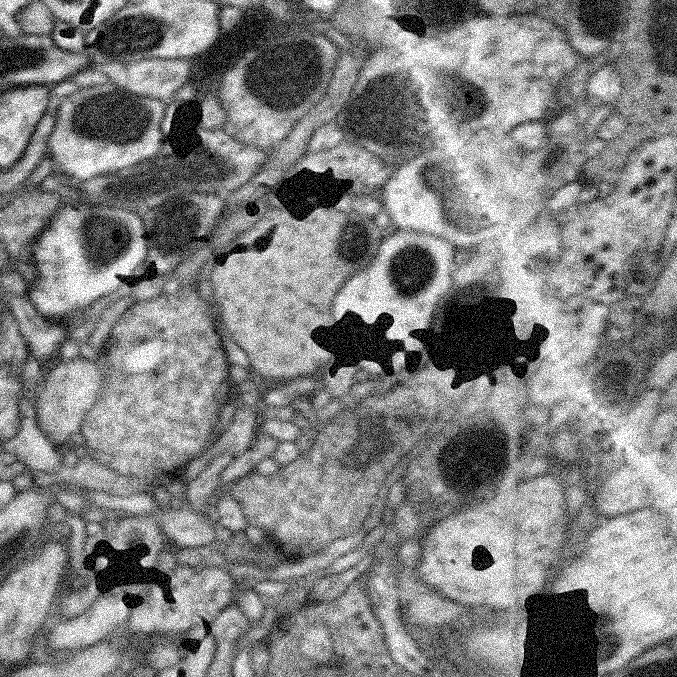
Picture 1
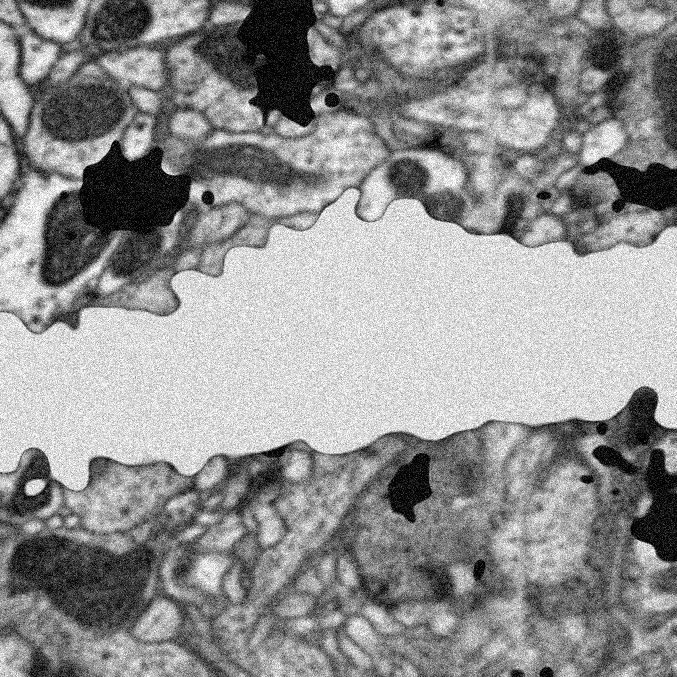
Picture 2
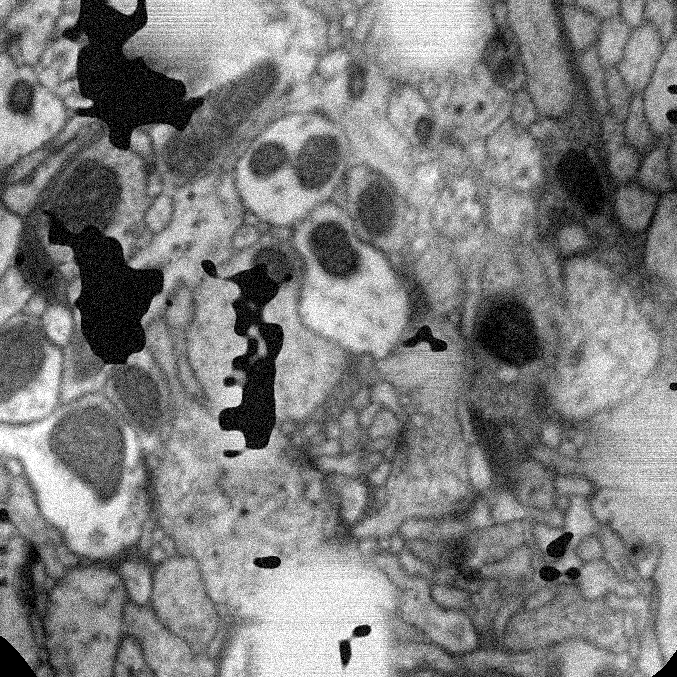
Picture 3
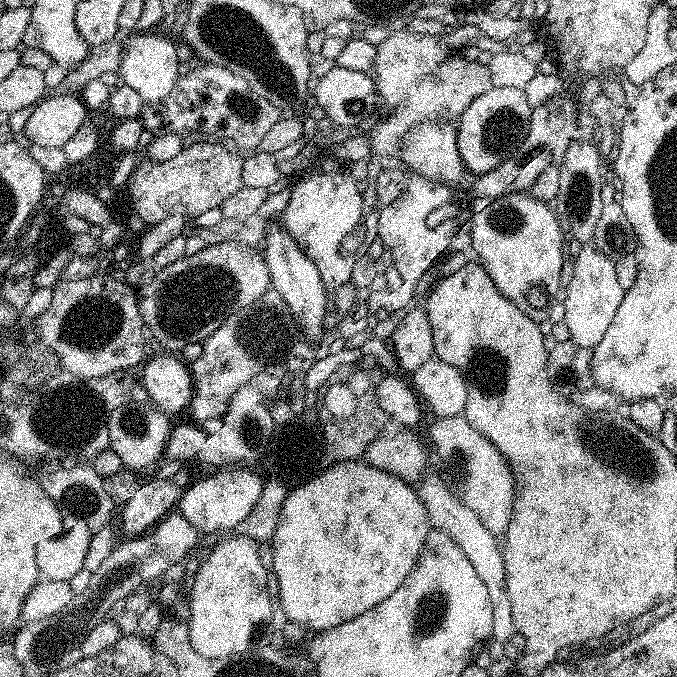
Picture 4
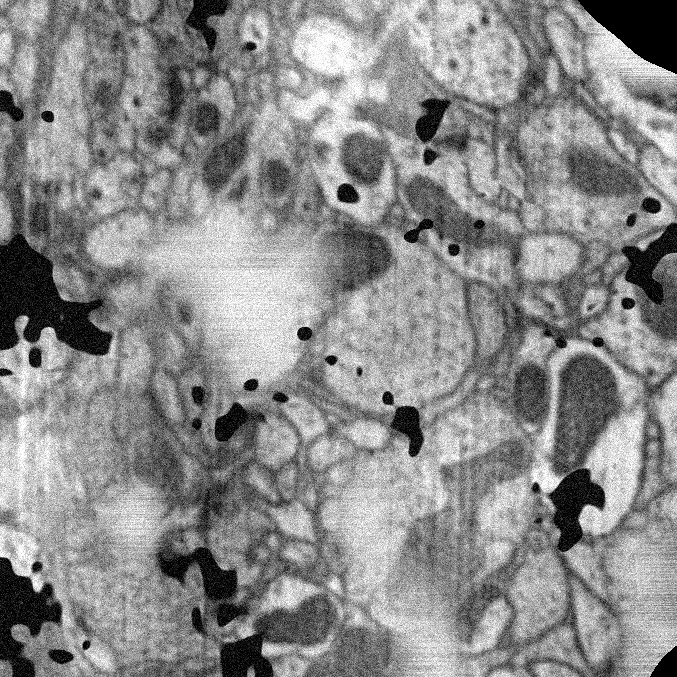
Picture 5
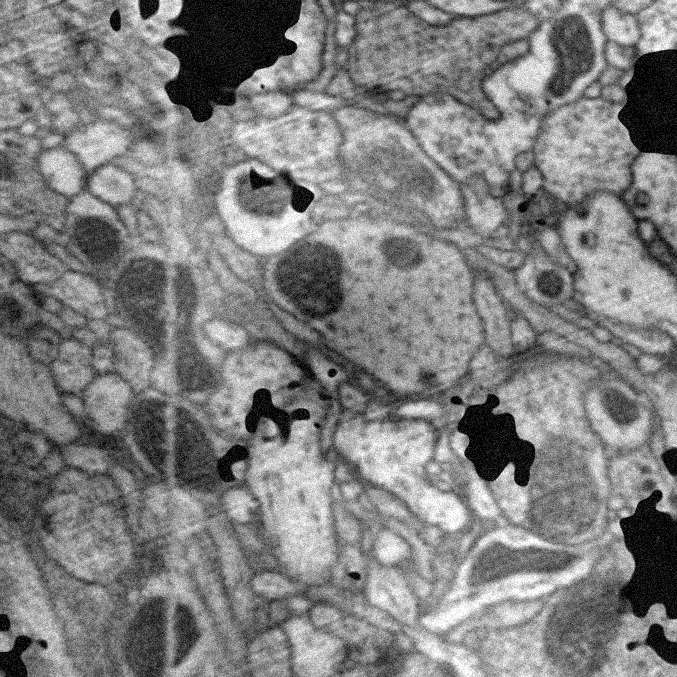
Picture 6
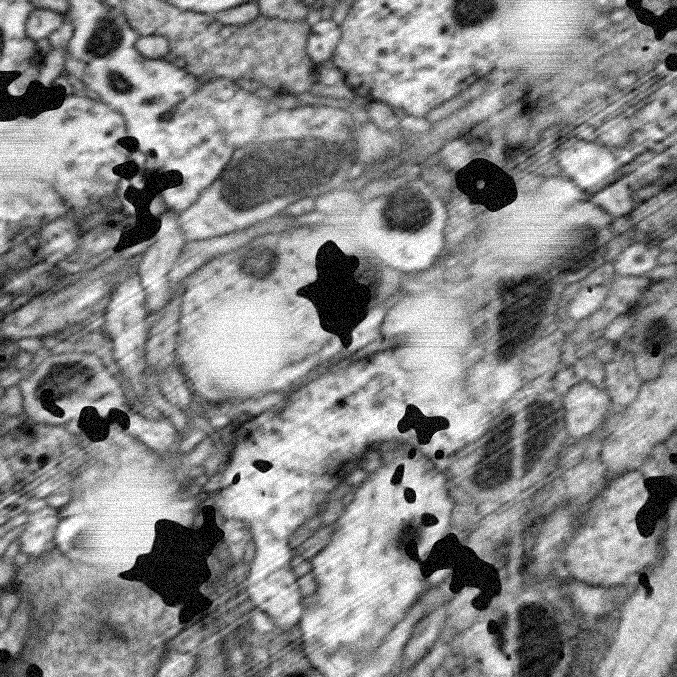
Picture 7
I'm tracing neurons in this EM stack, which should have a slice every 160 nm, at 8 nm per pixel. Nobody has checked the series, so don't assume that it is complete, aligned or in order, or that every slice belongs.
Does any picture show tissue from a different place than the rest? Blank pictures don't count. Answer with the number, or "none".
4

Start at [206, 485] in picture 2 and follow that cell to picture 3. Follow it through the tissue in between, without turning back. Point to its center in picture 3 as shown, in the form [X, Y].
[354, 493]

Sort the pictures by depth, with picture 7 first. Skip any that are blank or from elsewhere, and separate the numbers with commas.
7, 6, 5, 2, 3, 1

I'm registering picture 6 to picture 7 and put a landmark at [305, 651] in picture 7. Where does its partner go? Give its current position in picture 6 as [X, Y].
[376, 656]

